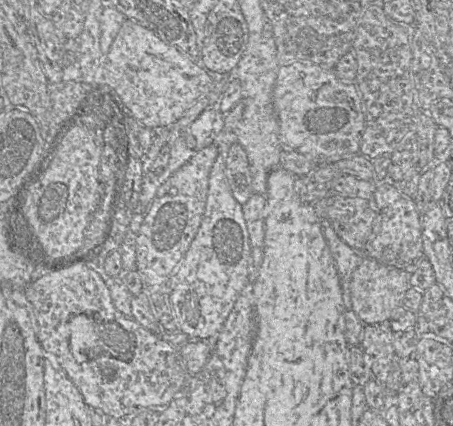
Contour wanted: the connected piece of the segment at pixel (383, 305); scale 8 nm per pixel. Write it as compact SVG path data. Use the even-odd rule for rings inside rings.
M363 258L352 273L350 293L352 310L365 325L388 322L393 312L402 305L405 293L411 287L410 275L404 270Z

